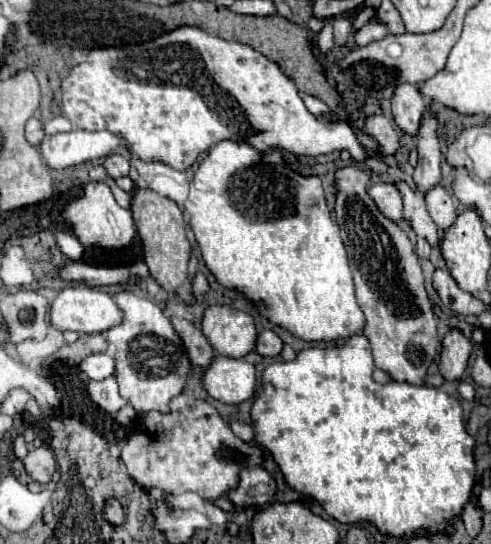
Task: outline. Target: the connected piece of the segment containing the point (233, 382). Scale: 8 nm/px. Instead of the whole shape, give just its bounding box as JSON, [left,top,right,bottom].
[203,356,255,404]

